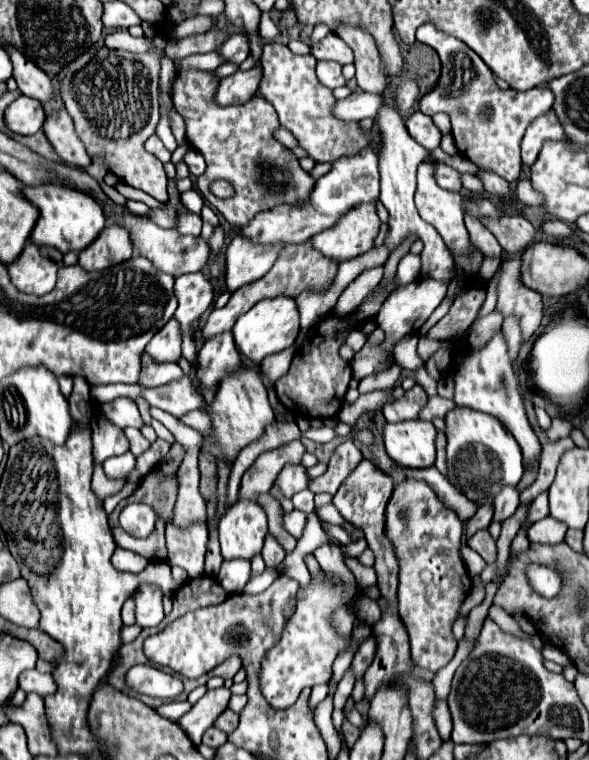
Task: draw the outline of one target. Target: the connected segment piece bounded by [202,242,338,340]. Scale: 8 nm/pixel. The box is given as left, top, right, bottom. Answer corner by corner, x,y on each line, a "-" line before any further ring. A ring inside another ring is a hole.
308,242
298,244
298,246
286,246
286,250
282,250
282,254
280,254
280,260
276,260
272,270
268,272
268,276
258,280
256,284
248,284
248,288
238,288
224,308
212,310
212,314
206,320
206,326
202,328
202,338
208,340
216,334
230,332
234,328
234,322
238,320
238,316
246,314
262,298
274,298
280,294
294,298
306,288
316,288
316,290
326,288
332,282
336,268
338,268
338,262
328,260
326,256
320,256
320,252
314,252
314,248
308,248

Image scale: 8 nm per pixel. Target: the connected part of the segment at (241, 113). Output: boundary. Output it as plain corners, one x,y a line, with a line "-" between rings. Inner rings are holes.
188,70
180,72
174,82
174,108
186,122
186,138
206,160
206,174
196,184
204,200
216,208
232,226
238,226
238,214
258,214
278,204
304,204
312,190
314,178
298,166
296,156
274,140
272,132
280,126
276,110
262,96
254,96
242,106
216,108
212,92
216,92
218,78
212,72
-
214,178
226,178
236,194
220,200
210,192

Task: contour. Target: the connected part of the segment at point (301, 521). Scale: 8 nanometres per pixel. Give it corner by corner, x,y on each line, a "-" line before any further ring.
290,512
290,514
284,514
284,528
294,536
294,538
300,538
304,528
306,528
306,522
308,522
308,516
304,512

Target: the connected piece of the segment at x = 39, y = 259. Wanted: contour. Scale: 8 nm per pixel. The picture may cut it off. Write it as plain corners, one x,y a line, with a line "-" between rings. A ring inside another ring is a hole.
28,244
22,254
8,266
12,284
26,294
44,296
52,292
56,284
58,264
40,254
34,244

